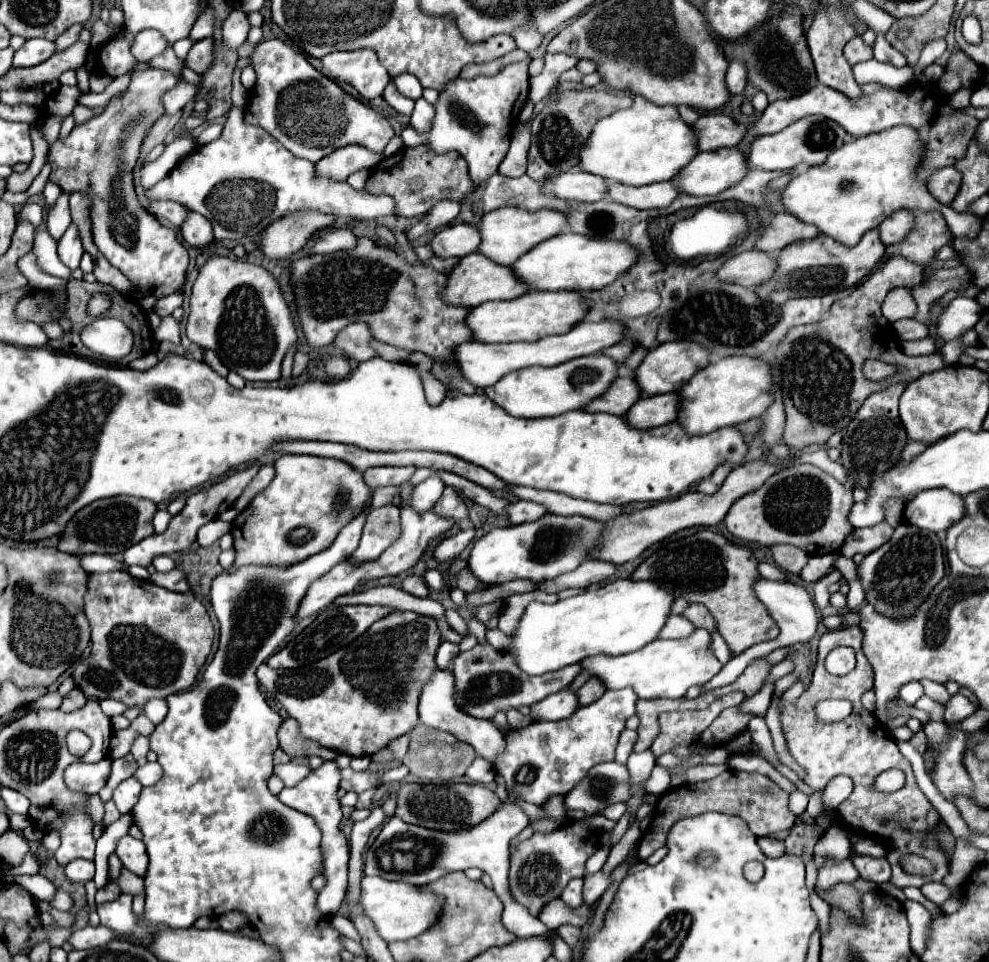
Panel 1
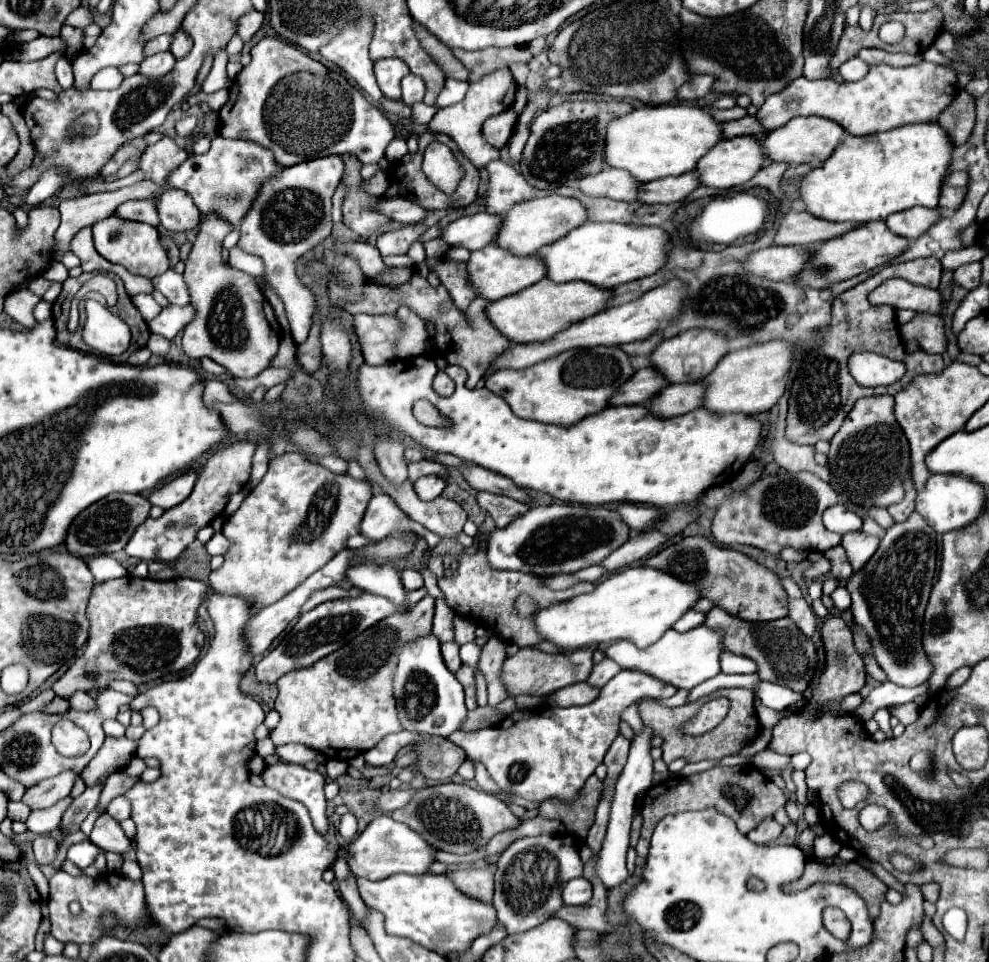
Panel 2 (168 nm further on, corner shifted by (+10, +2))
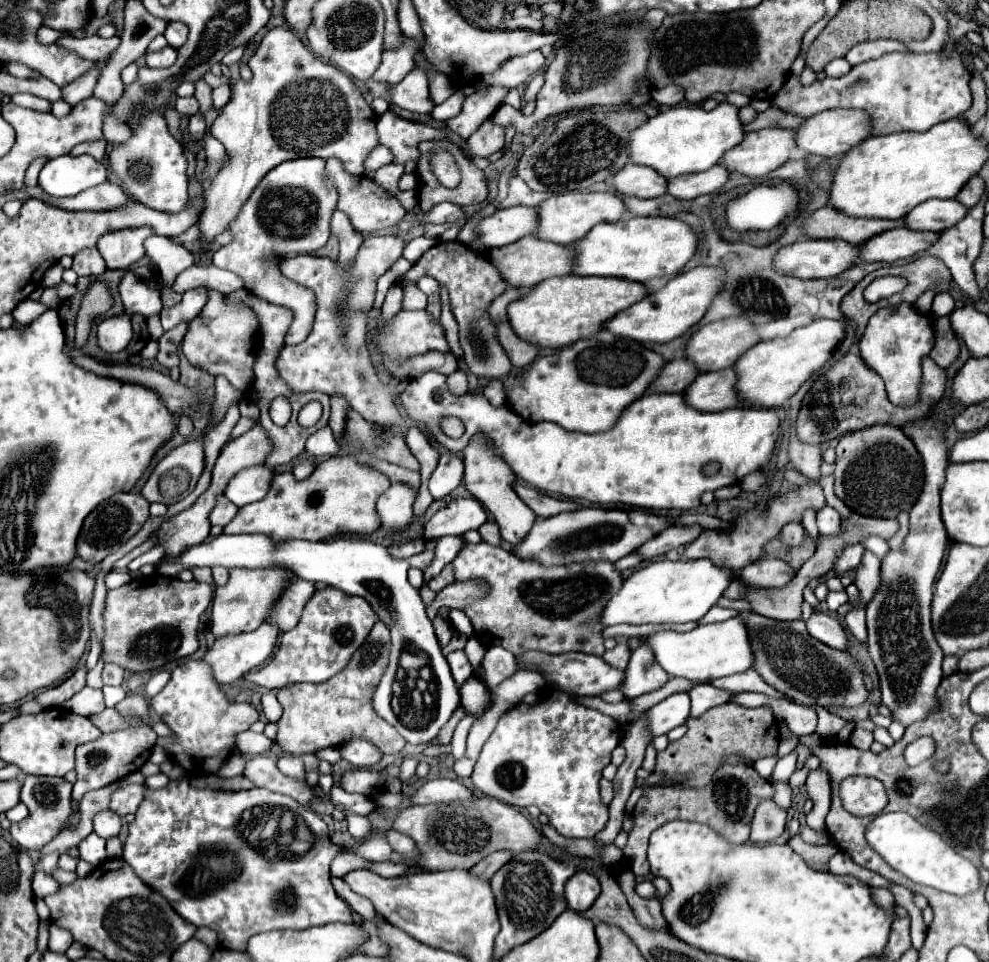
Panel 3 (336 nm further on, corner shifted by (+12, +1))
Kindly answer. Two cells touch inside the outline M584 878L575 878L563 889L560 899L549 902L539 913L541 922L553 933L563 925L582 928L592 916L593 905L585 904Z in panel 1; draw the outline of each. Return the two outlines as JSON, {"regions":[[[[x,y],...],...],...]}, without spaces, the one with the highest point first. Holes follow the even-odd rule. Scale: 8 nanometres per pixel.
{"regions":[[[[575,878],[573,881],[569,881],[569,885],[561,893],[560,900],[563,900],[567,906],[572,908],[578,908],[583,905],[583,886],[584,878]]],[[[556,899],[544,906],[544,909],[539,913],[541,922],[550,928],[553,933],[557,928],[563,925],[571,925],[573,927],[582,928],[587,920],[592,916],[593,905],[585,904],[578,908],[567,906],[563,900]]]]}

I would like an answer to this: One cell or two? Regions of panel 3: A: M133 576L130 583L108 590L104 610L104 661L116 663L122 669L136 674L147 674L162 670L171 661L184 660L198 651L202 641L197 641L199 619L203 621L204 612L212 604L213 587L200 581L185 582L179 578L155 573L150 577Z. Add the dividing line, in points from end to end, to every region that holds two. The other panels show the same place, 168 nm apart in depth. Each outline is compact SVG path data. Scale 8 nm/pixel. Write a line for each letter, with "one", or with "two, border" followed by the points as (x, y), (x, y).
A: one

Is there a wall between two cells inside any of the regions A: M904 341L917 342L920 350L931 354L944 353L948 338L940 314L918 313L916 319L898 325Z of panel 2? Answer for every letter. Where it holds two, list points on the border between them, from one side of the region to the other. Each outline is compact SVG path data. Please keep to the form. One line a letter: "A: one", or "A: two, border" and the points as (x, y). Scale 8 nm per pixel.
A: one

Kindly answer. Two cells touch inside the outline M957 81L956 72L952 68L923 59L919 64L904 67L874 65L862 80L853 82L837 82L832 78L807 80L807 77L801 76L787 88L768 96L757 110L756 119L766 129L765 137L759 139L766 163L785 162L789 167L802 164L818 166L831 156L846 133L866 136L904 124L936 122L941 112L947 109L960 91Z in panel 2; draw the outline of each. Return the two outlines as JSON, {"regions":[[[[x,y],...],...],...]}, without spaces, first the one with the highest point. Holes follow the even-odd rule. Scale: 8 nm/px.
{"regions":[[[[923,59],[919,64],[904,67],[874,65],[862,80],[853,82],[837,82],[832,78],[807,80],[801,76],[787,88],[768,96],[758,108],[756,119],[766,131],[771,131],[792,118],[819,116],[834,120],[852,136],[866,136],[904,124],[936,122],[960,91],[957,81],[952,68]]],[[[803,116],[792,118],[787,124],[775,130],[766,131],[765,137],[759,141],[767,164],[785,162],[789,167],[802,164],[813,167],[821,165],[831,156],[845,134],[845,130],[834,120],[819,116]]]]}

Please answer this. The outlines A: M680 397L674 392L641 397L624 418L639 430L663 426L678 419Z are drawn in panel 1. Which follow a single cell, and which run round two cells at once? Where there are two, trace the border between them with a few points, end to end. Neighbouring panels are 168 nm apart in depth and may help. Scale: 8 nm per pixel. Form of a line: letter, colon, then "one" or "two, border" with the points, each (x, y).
A: one

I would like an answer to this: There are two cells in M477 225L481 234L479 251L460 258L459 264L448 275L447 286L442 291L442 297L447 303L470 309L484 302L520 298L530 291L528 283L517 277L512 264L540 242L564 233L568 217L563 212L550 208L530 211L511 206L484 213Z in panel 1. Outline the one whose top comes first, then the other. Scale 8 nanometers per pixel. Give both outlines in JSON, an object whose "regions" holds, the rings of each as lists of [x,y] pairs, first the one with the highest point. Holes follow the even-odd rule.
{"regions":[[[[511,206],[484,213],[477,225],[481,234],[479,253],[492,259],[493,262],[512,267],[520,256],[535,248],[540,242],[564,233],[568,226],[568,217],[563,212],[550,208],[530,211]]],[[[478,251],[460,258],[459,264],[448,275],[447,286],[442,291],[442,297],[449,304],[467,306],[471,309],[480,306],[484,302],[520,298],[527,291],[530,291],[530,286],[517,277],[513,267],[493,262],[492,259]]]]}

